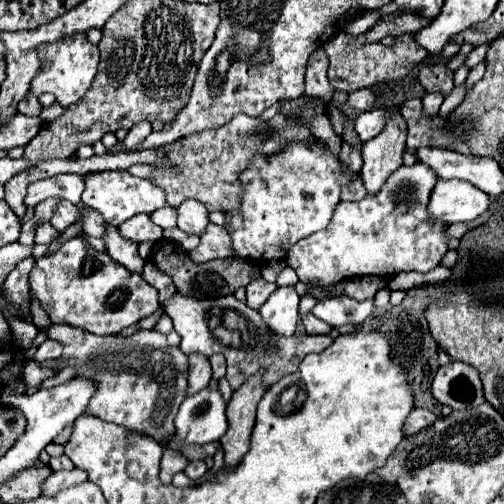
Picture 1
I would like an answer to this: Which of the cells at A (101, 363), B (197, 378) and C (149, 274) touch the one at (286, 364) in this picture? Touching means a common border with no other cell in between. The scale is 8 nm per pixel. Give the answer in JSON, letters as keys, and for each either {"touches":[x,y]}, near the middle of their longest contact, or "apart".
{"A":{"touches":[182,351]},"B":{"touches":[198,353]},"C":{"touches":[168,297]}}

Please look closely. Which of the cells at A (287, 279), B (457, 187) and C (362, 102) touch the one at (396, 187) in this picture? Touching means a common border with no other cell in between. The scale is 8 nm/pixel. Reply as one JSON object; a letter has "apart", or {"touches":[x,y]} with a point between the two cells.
{"A":{"touches":[295,271]},"B":{"touches":[427,210]},"C":"apart"}

